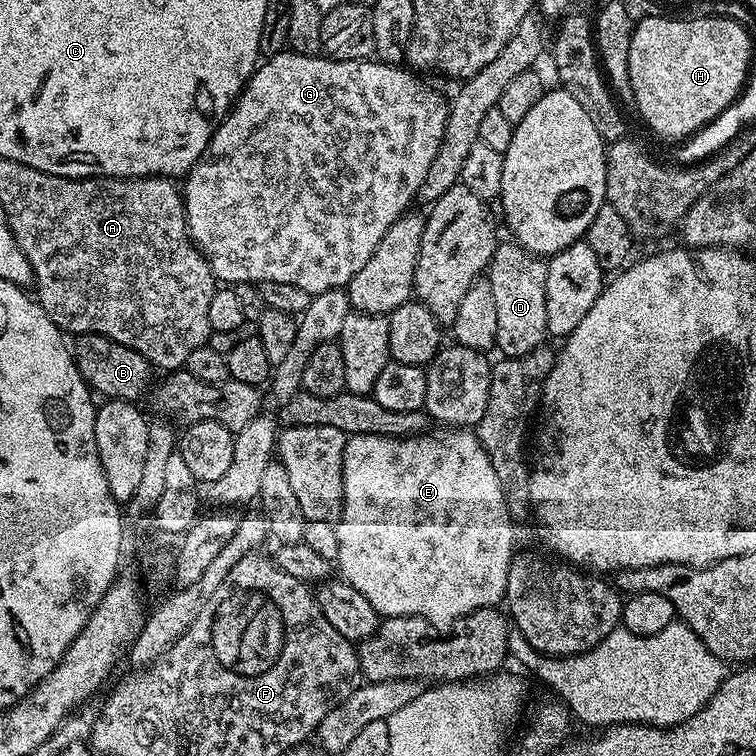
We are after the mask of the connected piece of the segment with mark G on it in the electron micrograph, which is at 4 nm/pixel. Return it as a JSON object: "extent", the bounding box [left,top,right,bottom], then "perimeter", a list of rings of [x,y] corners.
{"extent":[182,50,449,294],"perimeter":[[[285,50],[267,57],[249,75],[244,91],[235,97],[228,115],[217,123],[208,149],[182,180],[188,234],[196,243],[196,249],[206,258],[217,281],[233,286],[240,283],[259,285],[261,280],[273,280],[286,282],[290,286],[302,286],[302,290],[315,294],[331,288],[344,288],[352,281],[354,274],[366,266],[370,254],[374,254],[374,246],[382,242],[382,234],[386,234],[386,230],[390,230],[390,226],[394,226],[394,222],[409,211],[408,203],[417,199],[422,178],[426,178],[426,170],[430,170],[430,162],[434,162],[440,149],[448,117],[449,101],[443,100],[434,89],[427,88],[416,77],[419,75],[415,71],[404,70],[375,58],[333,60],[323,54],[304,56],[301,52]]]}

